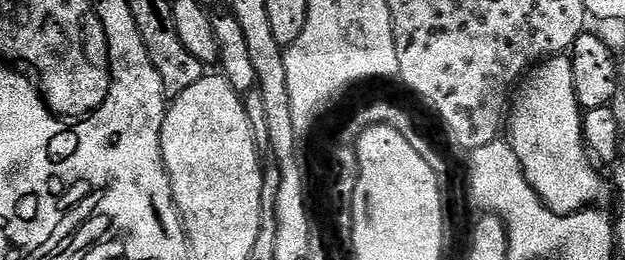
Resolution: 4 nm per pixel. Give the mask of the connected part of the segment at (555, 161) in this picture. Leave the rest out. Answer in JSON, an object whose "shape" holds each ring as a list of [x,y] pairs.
{"shape":[[[567,54],[553,55],[544,62],[535,64],[519,84],[510,104],[510,114],[506,120],[506,141],[518,153],[525,181],[538,193],[538,197],[554,213],[573,215],[576,211],[592,209],[604,195],[606,179],[596,172],[597,164],[584,142],[584,116],[576,90],[574,89],[574,69]]]}

